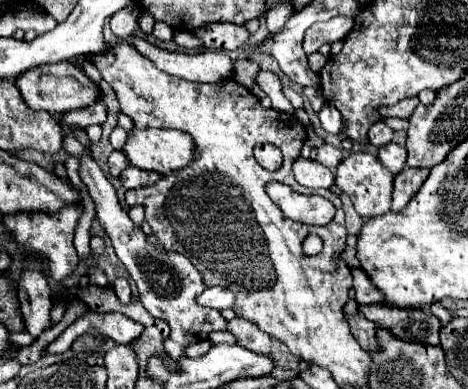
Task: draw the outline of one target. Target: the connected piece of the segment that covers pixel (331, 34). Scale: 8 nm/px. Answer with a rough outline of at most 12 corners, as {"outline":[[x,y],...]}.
{"outline":[[335,17],[305,31],[305,53],[345,39],[353,21]]}

